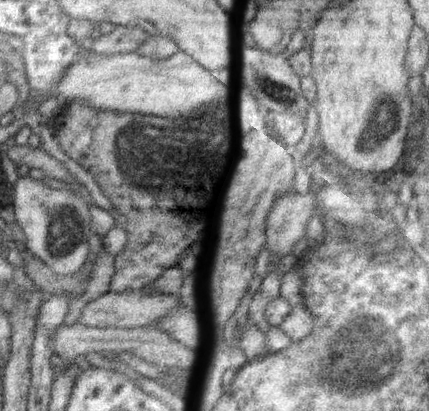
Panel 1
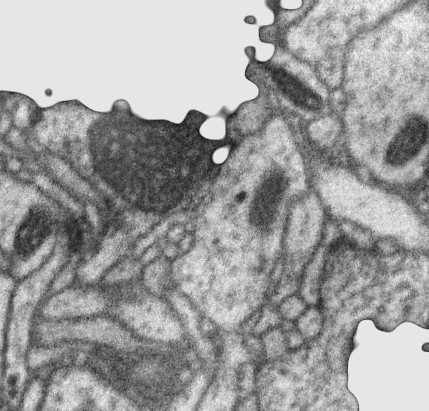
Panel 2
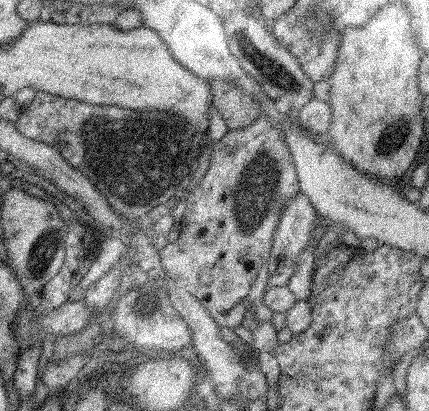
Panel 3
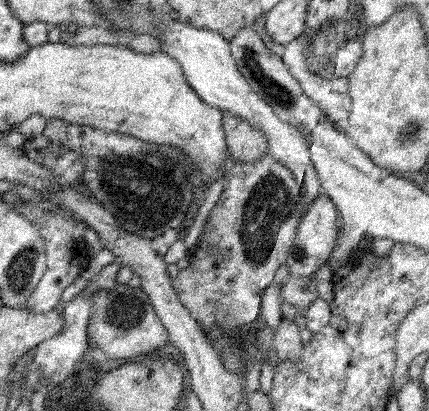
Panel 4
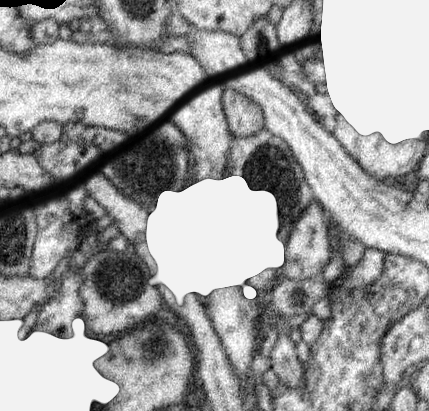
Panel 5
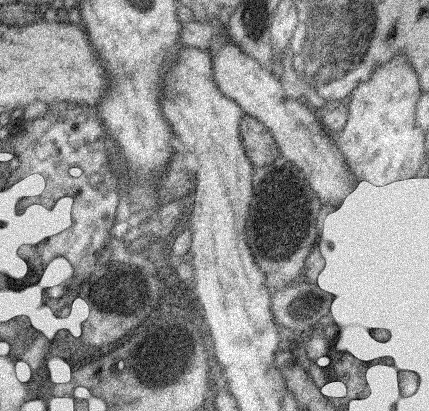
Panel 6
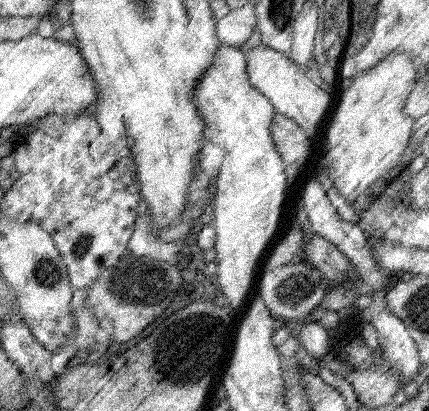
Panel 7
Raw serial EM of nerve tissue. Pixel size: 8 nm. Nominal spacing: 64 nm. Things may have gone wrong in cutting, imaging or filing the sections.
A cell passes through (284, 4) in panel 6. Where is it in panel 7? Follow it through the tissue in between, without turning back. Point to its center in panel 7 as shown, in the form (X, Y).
(305, 30)

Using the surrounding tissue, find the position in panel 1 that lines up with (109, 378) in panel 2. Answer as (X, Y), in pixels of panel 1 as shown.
(141, 388)

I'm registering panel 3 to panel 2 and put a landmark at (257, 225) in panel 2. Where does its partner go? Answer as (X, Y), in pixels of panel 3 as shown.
(244, 216)

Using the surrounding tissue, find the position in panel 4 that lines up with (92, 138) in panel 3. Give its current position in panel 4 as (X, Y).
(100, 163)

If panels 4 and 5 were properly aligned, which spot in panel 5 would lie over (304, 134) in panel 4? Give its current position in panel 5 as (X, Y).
(301, 102)

